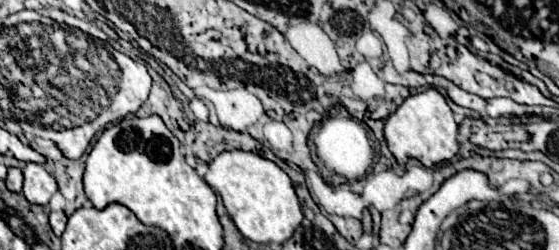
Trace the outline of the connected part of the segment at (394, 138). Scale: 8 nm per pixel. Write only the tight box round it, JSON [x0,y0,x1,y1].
[385,89,459,167]

